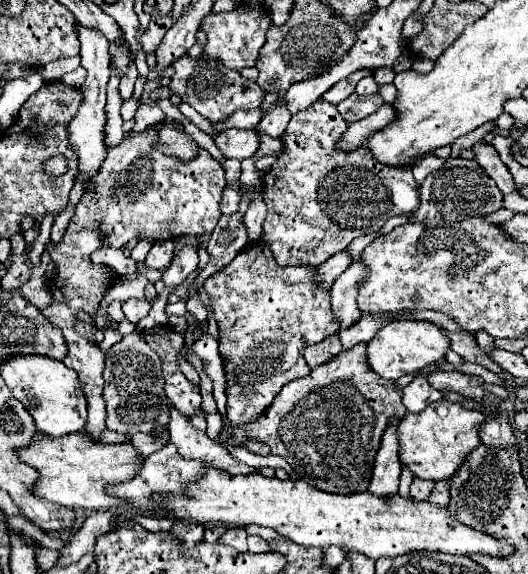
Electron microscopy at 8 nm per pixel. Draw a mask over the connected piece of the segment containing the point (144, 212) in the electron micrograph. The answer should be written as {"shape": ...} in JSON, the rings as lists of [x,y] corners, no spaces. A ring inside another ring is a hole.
{"shape":[[[145,128],[143,132],[129,132],[125,134],[123,142],[117,146],[109,146],[107,148],[107,156],[101,164],[101,168],[97,170],[97,174],[91,178],[91,184],[85,190],[79,204],[75,206],[75,214],[65,230],[65,236],[59,244],[47,242],[47,252],[57,268],[57,278],[51,280],[51,296],[53,302],[43,308],[41,312],[51,320],[51,324],[55,324],[61,332],[63,338],[67,342],[67,356],[63,358],[63,364],[73,368],[79,374],[81,380],[81,388],[83,394],[87,398],[87,426],[85,432],[91,438],[99,438],[101,430],[105,430],[105,400],[101,398],[101,390],[103,390],[103,352],[99,348],[99,344],[81,338],[75,332],[75,322],[77,322],[77,314],[79,312],[87,312],[89,316],[93,316],[97,312],[99,302],[103,300],[107,286],[115,284],[119,280],[117,272],[109,266],[103,264],[93,264],[91,262],[91,254],[97,248],[103,246],[111,246],[111,248],[121,248],[123,244],[127,244],[131,238],[147,238],[147,240],[161,240],[161,238],[177,238],[177,236],[199,236],[199,234],[211,234],[213,228],[217,226],[217,220],[221,216],[219,212],[219,200],[221,200],[221,190],[225,186],[225,172],[221,168],[221,164],[211,158],[211,154],[205,148],[197,148],[197,156],[193,160],[179,160],[177,156],[165,156],[163,152],[159,152],[159,134],[155,128]]]}

